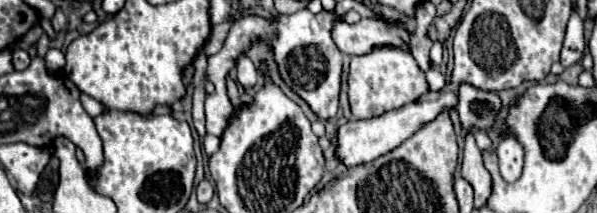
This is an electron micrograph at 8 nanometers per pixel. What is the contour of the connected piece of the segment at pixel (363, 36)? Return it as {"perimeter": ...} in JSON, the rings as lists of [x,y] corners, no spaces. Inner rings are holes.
{"perimeter":[[[335,17],[331,37],[339,51],[347,55],[365,55],[367,51],[371,51],[371,47],[379,43],[409,47],[409,37],[405,29],[391,27],[385,21],[373,19],[361,19],[359,23],[349,25],[347,21]]]}

